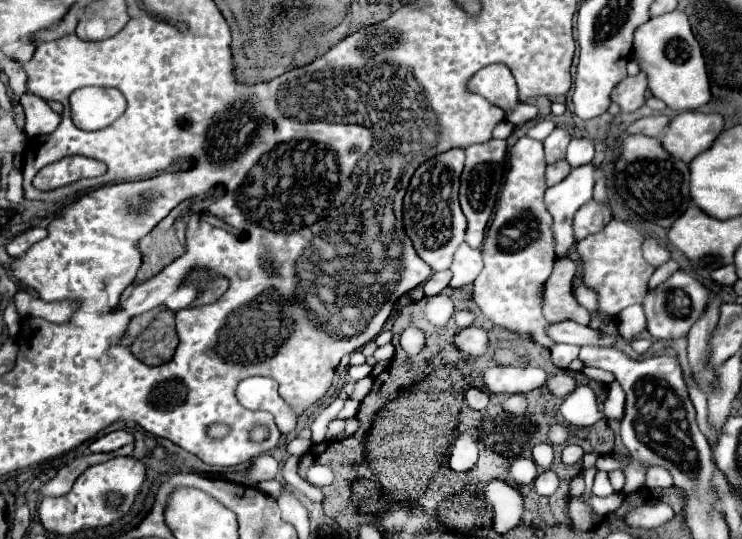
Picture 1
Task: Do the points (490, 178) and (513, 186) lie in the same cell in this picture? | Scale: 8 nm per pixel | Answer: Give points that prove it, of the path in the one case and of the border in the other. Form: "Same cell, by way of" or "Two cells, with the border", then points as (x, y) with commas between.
Two cells, with the border (481, 249), (487, 227), (495, 210), (505, 173), (507, 172), (508, 153)

